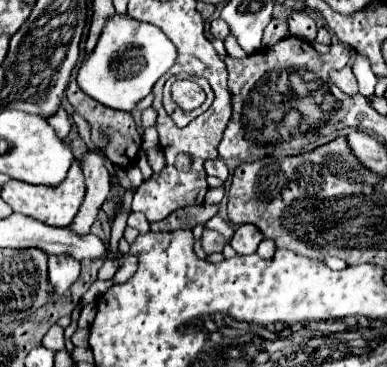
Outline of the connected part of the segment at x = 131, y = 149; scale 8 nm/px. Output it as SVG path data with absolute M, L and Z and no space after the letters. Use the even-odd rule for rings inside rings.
M72 74L72 80L70 80L70 86L66 90L66 98L68 102L74 106L74 110L90 124L90 140L92 140L92 146L94 148L100 148L108 160L114 164L114 166L120 166L120 168L128 168L130 164L134 164L134 158L138 156L140 152L140 132L136 128L136 122L134 118L130 116L130 112L124 112L124 110L114 110L114 108L108 108L96 100L92 100L88 94L84 94L78 84L76 84L76 78Z

